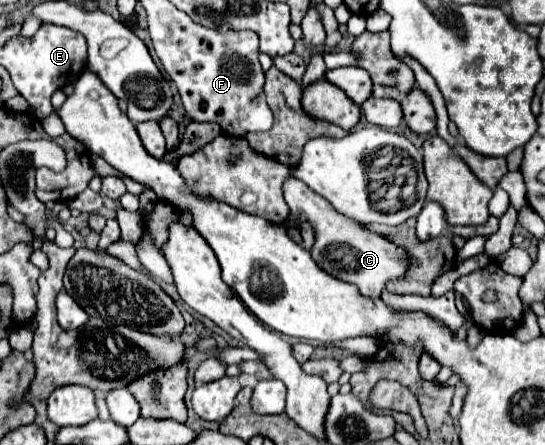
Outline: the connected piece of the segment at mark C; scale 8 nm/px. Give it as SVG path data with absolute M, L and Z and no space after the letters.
M292 178L284 184L286 204L290 208L290 216L286 220L286 226L298 226L302 222L308 222L314 228L314 244L310 248L312 260L330 276L354 284L362 296L378 298L384 290L384 286L392 280L402 280L410 268L410 256L406 256L406 248L392 244L388 238L368 232L366 226L358 224L356 220L348 216L340 216L340 212L334 212L332 204L312 192L302 180Z

